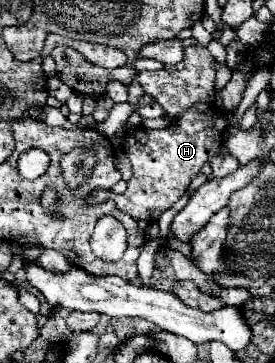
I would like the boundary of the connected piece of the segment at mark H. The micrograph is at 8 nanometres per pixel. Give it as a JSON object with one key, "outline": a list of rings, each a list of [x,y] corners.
{"outline":[[[198,102],[190,110],[186,110],[176,122],[162,130],[136,128],[134,134],[124,136],[124,154],[132,164],[132,178],[128,180],[128,188],[124,194],[114,194],[112,190],[94,190],[86,204],[100,204],[106,200],[114,200],[116,206],[130,214],[136,220],[158,220],[158,216],[172,208],[186,192],[192,178],[196,178],[206,162],[218,154],[222,144],[222,132],[226,128],[224,114],[208,102]]]}

